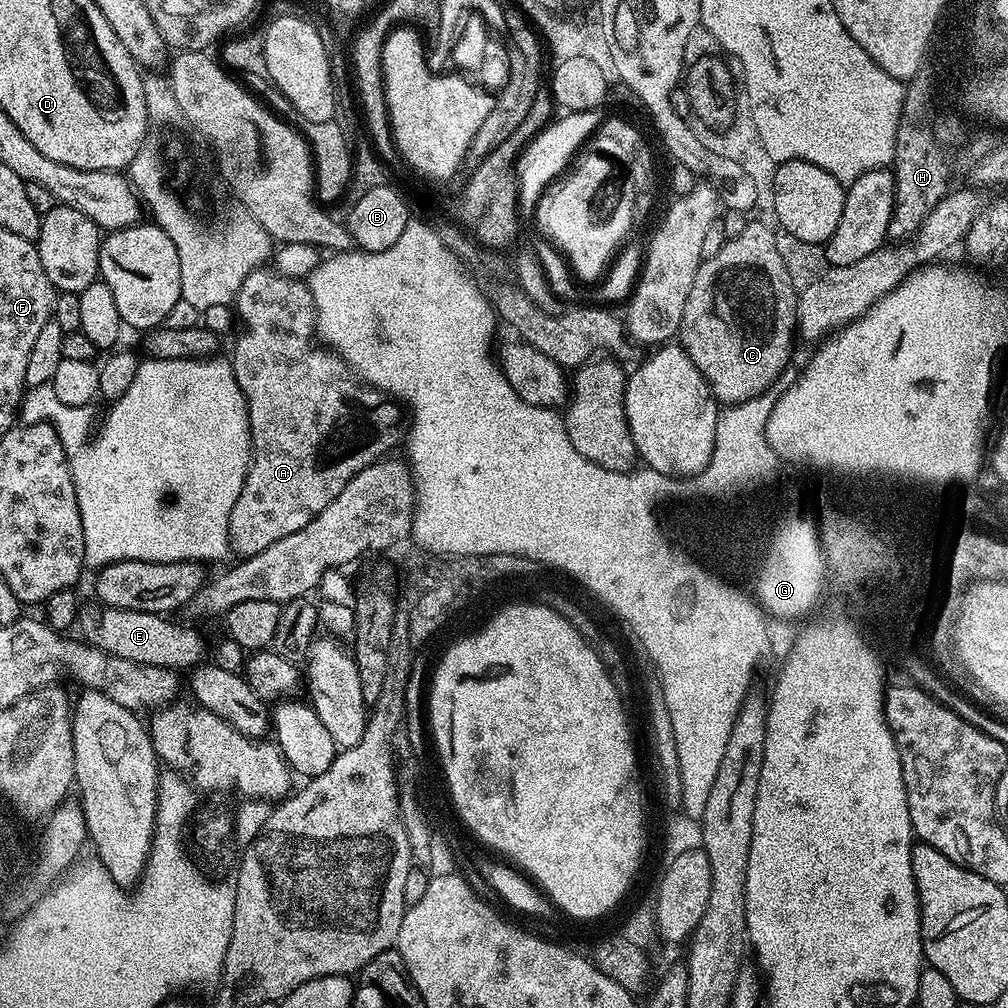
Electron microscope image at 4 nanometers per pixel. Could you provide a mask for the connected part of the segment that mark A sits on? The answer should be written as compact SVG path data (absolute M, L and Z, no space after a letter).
M263 266L245 278L234 301L236 316L244 329L232 348L230 359L234 378L244 392L252 435L252 461L242 482L242 494L238 494L234 510L230 510L226 537L240 558L258 554L266 550L266 546L274 546L278 538L302 530L302 526L322 514L322 510L342 494L350 478L391 453L388 451L402 440L401 405L361 382L343 358L318 343L316 308L312 304L314 294L306 285L304 280L280 276L271 267Z

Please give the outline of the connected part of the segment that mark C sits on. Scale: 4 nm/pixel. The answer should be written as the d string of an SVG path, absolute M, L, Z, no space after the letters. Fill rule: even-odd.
M749 219L742 234L727 237L718 254L701 260L698 274L694 274L694 286L690 286L690 298L686 298L686 310L682 314L678 343L686 350L690 362L698 366L702 378L706 378L713 396L724 406L741 404L755 396L765 395L768 387L783 374L792 356L792 343L798 340L798 289L792 284L786 264L778 254L775 245L777 233L769 224Z

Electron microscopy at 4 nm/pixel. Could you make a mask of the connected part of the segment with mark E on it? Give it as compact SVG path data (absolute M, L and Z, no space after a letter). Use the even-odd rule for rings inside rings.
M97 605L81 607L77 627L87 642L112 656L142 665L156 665L173 670L190 670L205 657L204 642L192 628L182 628L159 613L105 607L98 613ZM98 609L98 610L97 610ZM204 654L204 656L203 656Z

